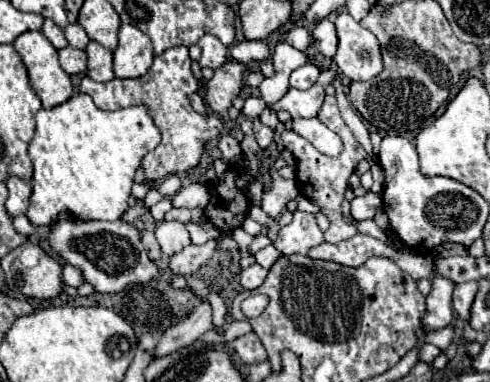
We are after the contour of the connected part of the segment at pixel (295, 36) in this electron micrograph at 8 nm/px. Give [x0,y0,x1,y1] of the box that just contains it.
[285,25,311,51]

